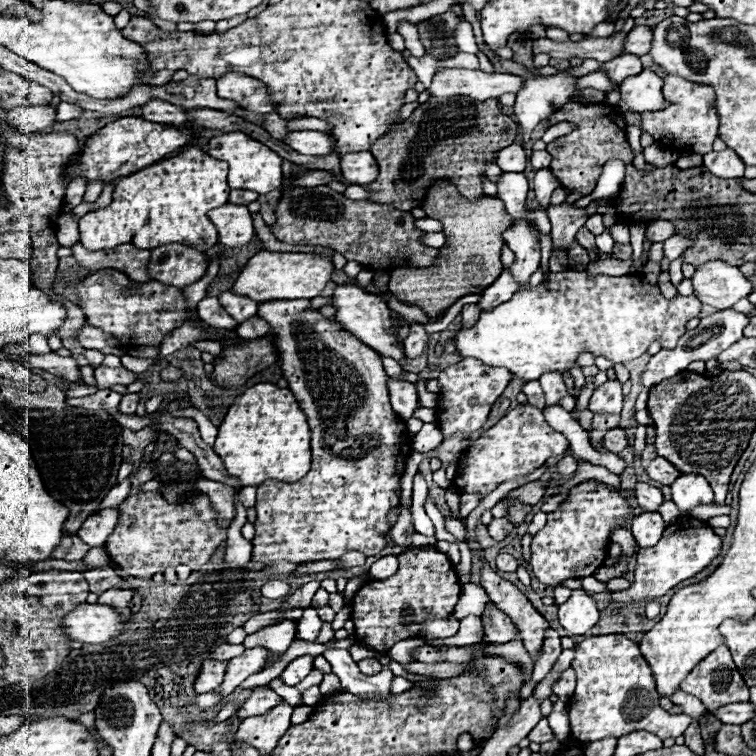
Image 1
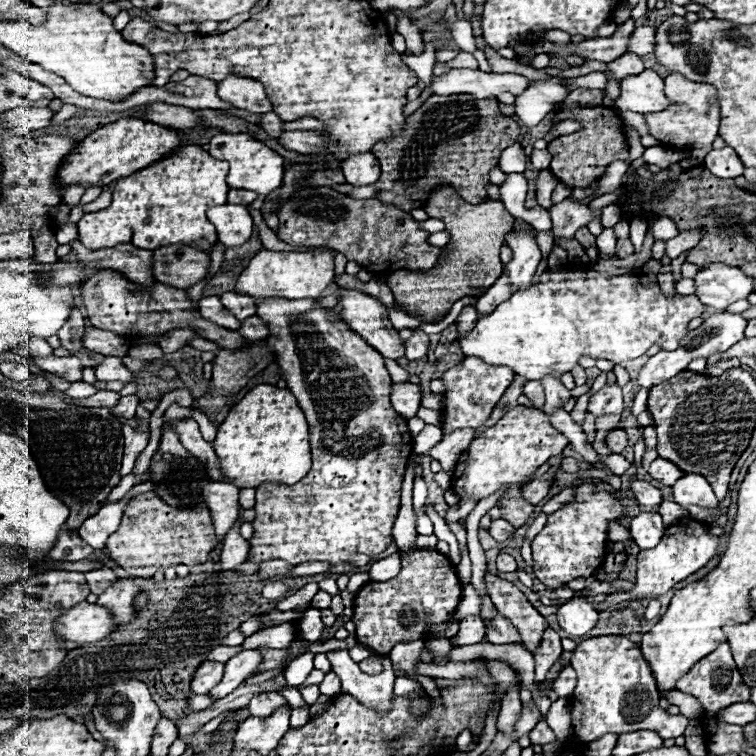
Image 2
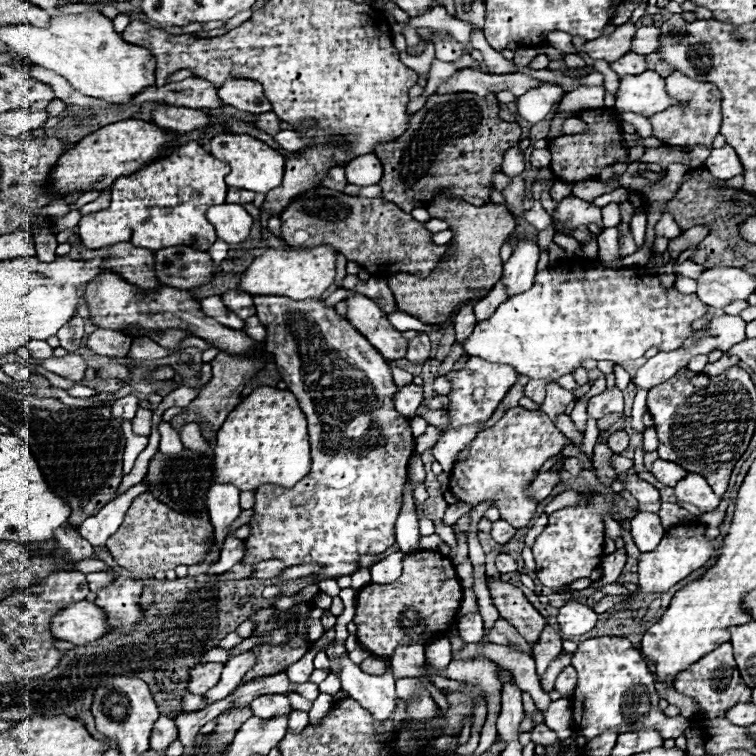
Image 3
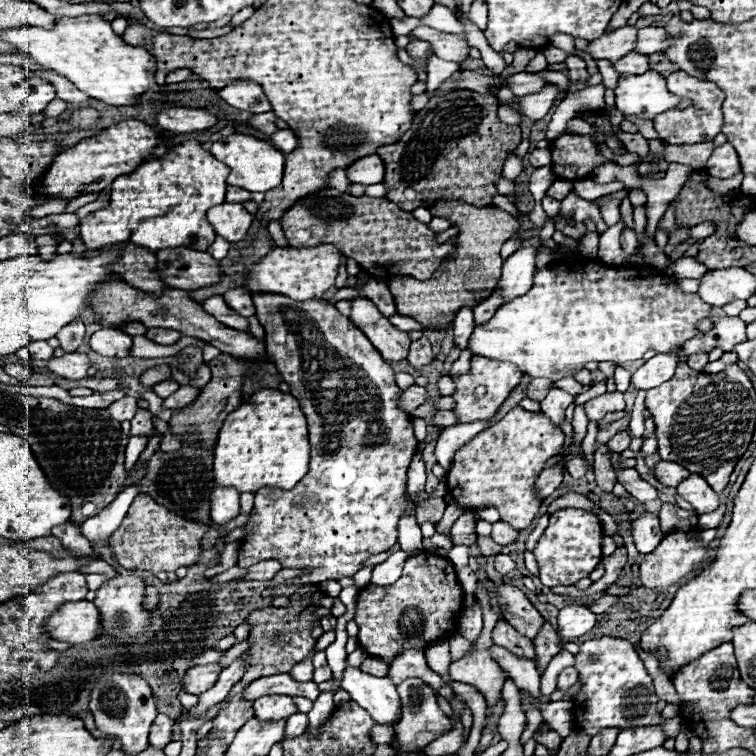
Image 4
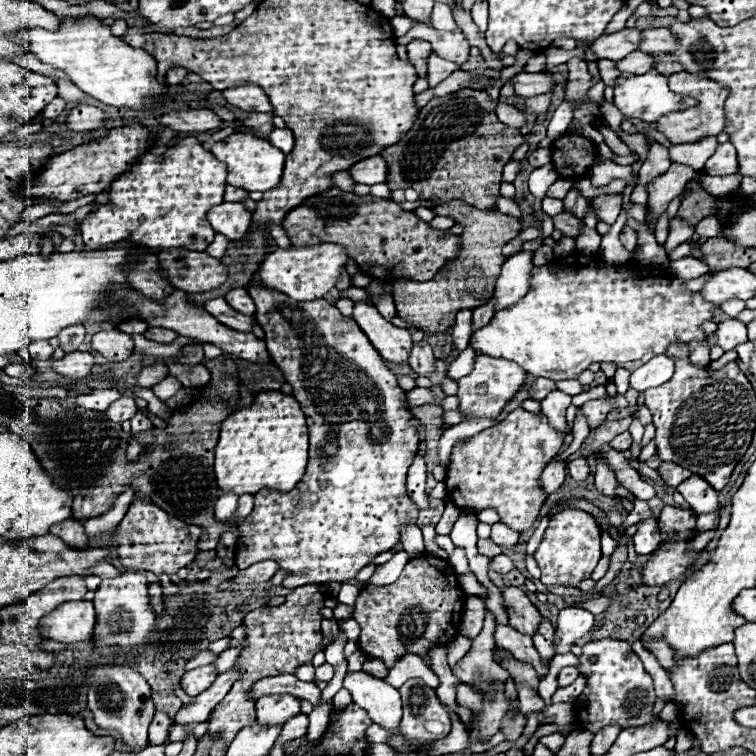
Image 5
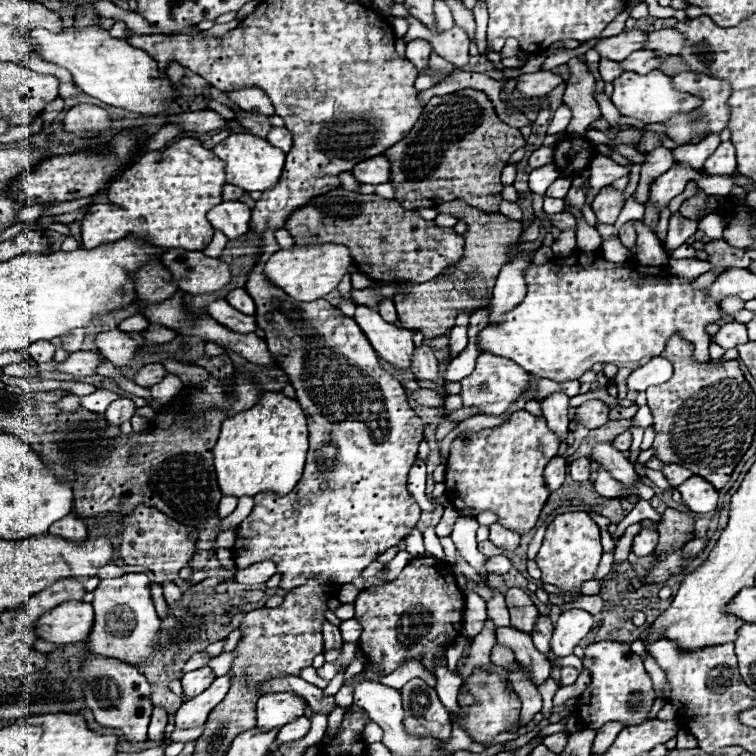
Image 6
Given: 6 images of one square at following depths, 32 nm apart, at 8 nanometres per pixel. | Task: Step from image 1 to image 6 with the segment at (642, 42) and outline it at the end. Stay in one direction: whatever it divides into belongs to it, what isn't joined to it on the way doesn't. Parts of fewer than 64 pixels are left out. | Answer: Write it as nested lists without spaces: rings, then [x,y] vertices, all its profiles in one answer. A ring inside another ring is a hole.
[[[674,28],[668,30],[660,30],[660,32],[648,32],[648,42],[646,42],[646,50],[654,50],[660,54],[678,54],[682,52],[682,44],[684,44],[686,36],[682,36],[680,32],[674,32]]]

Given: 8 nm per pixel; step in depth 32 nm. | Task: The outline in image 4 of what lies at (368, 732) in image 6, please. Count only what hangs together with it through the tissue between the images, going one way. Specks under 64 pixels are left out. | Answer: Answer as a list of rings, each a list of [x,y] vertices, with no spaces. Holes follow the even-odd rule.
[[[375,724],[370,731],[370,736],[376,744],[390,744],[394,733],[391,727]]]

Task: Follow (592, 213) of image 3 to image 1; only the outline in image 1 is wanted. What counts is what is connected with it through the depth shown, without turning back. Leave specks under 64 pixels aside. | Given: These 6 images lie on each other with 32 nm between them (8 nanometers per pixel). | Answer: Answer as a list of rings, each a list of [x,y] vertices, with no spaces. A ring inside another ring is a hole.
[[[574,204],[550,206],[548,216],[552,220],[552,248],[566,250],[566,246],[574,240],[576,232],[586,224],[590,214],[586,208],[578,208]]]

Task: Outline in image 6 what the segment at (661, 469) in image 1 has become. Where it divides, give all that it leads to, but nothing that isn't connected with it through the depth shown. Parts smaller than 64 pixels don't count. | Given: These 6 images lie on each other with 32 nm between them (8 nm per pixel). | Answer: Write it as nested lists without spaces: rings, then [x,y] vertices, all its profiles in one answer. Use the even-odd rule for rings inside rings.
[[[666,464],[664,468],[662,468],[662,472],[664,472],[664,476],[666,476],[666,480],[674,486],[674,488],[678,488],[684,480],[688,480],[690,476],[694,476],[688,468],[682,468],[682,466],[678,466],[678,464]]]

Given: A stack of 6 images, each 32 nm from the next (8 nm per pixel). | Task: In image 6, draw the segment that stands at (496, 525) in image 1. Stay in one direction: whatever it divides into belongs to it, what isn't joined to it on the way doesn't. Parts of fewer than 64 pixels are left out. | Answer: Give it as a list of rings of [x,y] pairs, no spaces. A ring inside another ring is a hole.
[[[492,524],[490,526],[490,542],[502,550],[516,550],[520,544],[520,536],[506,530],[500,524]]]

